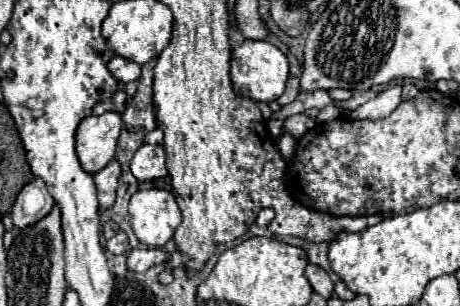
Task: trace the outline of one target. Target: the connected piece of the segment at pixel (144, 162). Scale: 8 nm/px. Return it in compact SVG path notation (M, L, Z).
M141 145L131 159L131 171L137 181L153 181L165 177L165 149L161 145Z

